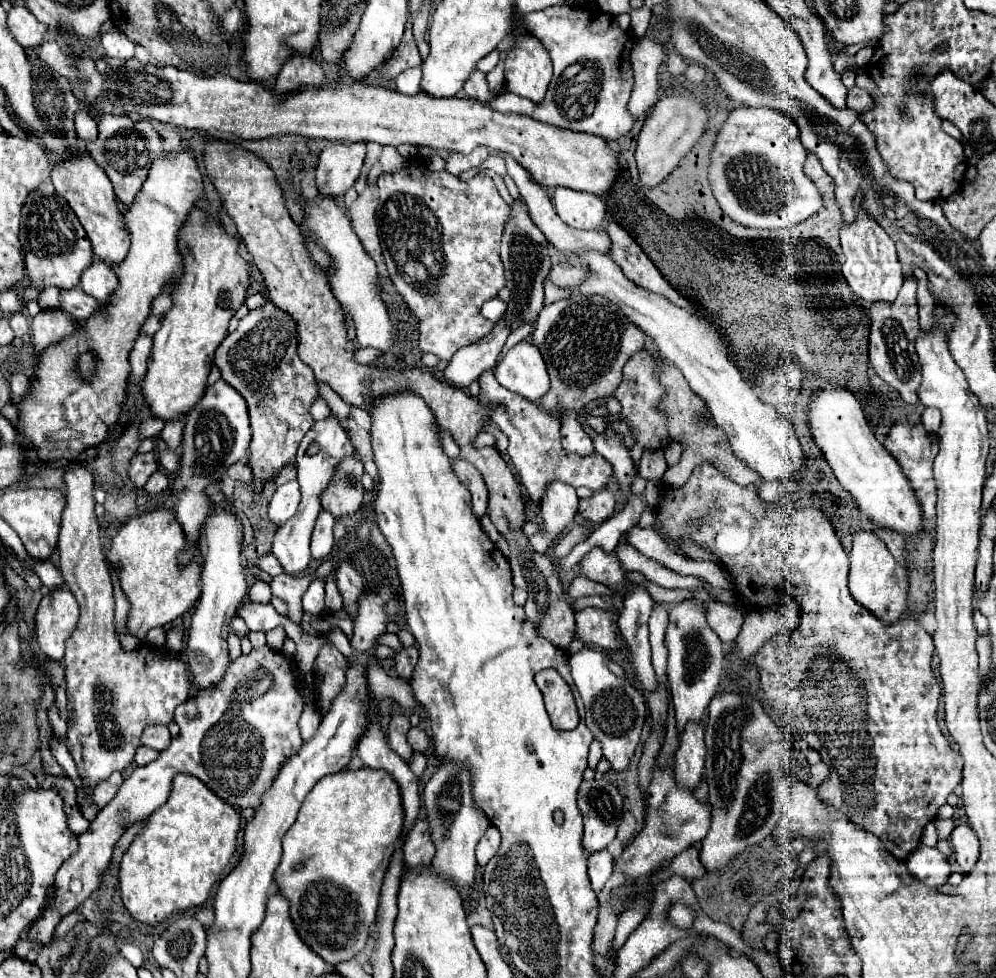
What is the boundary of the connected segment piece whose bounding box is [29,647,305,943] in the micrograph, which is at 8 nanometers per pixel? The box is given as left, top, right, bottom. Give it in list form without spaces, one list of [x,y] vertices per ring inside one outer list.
[[[263,647],[231,661],[217,685],[201,689],[195,697],[181,703],[175,709],[175,721],[181,727],[181,735],[173,739],[169,749],[161,751],[157,761],[137,767],[123,781],[111,803],[97,813],[89,831],[79,835],[79,853],[61,865],[55,879],[55,899],[31,927],[29,939],[47,943],[61,917],[75,911],[99,887],[101,873],[107,869],[113,845],[123,835],[123,829],[147,819],[167,801],[177,773],[199,777],[213,793],[233,807],[261,807],[261,797],[271,789],[283,763],[303,745],[297,723],[305,703],[297,689],[295,665],[287,661],[283,653]]]

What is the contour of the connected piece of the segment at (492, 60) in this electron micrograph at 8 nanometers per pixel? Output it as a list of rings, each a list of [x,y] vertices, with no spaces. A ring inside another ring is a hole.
[[[491,51],[487,57],[483,57],[479,63],[477,63],[477,69],[483,71],[483,73],[489,73],[491,69],[495,69],[495,65],[499,63],[499,51]]]

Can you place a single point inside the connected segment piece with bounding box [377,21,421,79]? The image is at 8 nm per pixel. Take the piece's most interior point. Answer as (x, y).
(406, 55)

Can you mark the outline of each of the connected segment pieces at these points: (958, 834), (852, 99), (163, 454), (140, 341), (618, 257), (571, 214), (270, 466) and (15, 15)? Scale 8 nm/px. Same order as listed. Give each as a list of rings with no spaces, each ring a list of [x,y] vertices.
[[[967,823],[955,825],[955,829],[949,835],[949,843],[955,853],[955,861],[963,869],[961,873],[971,873],[975,867],[975,861],[979,857],[979,841],[973,833],[973,829]]]
[[[859,87],[849,89],[849,95],[847,95],[847,107],[849,109],[853,109],[857,113],[865,113],[865,111],[873,109],[873,103],[875,101],[873,101],[873,97],[867,91],[863,91]]]
[[[157,440],[159,462],[168,473],[175,473],[180,467],[180,454],[170,451],[164,441]]]
[[[139,335],[135,339],[135,345],[133,345],[131,353],[129,353],[129,365],[131,365],[129,383],[137,383],[139,377],[145,377],[145,373],[147,373],[147,357],[151,353],[151,345],[153,345],[151,335]]]
[[[609,219],[607,233],[609,233],[609,239],[611,239],[609,255],[611,255],[611,259],[615,259],[619,263],[619,267],[623,269],[623,273],[625,273],[627,279],[631,279],[633,283],[637,283],[637,285],[641,285],[641,287],[645,287],[645,289],[649,289],[653,293],[665,295],[669,301],[673,301],[675,305],[679,305],[683,309],[693,311],[693,305],[687,299],[683,299],[663,279],[663,275],[659,273],[659,269],[643,253],[643,249],[637,245],[637,241],[617,221]]]
[[[557,187],[553,193],[557,215],[575,229],[597,229],[605,221],[605,205],[599,197]]]
[[[267,303],[261,309],[249,311],[249,315],[239,321],[239,327],[233,333],[229,333],[223,339],[223,343],[217,347],[215,365],[221,371],[221,379],[227,381],[229,385],[233,385],[233,389],[237,389],[247,401],[251,429],[253,429],[249,465],[253,467],[253,475],[261,477],[263,483],[267,483],[277,477],[281,467],[285,467],[287,463],[291,463],[295,459],[299,441],[315,423],[309,413],[309,407],[319,397],[317,387],[315,387],[317,383],[315,383],[315,375],[313,375],[311,367],[305,365],[297,355],[295,321],[291,321],[291,317],[287,317],[287,313],[275,309],[275,305],[271,305],[271,303]]]
[[[17,5],[7,13],[7,25],[9,25],[9,31],[13,33],[13,37],[25,49],[33,49],[33,47],[41,45],[43,37],[47,33],[47,25],[37,21],[37,17],[23,5]]]

